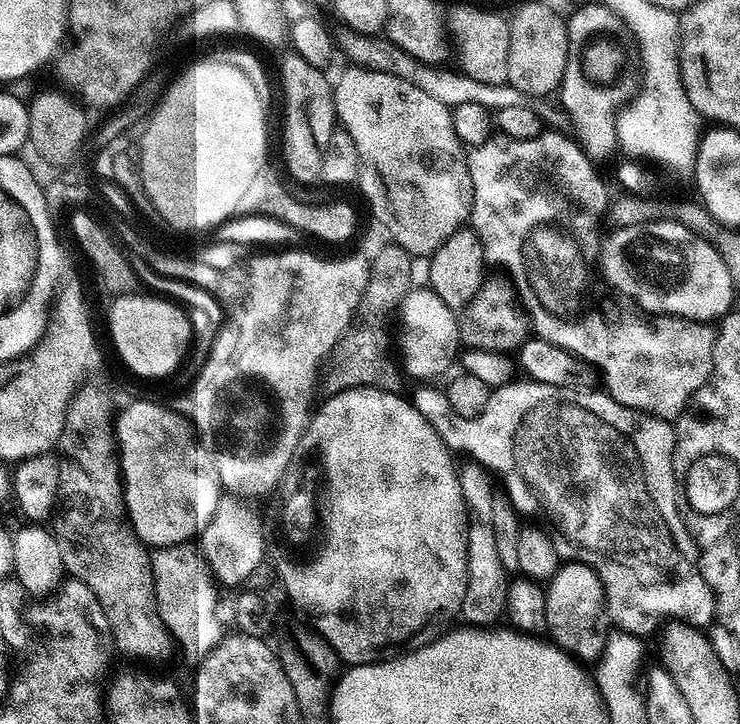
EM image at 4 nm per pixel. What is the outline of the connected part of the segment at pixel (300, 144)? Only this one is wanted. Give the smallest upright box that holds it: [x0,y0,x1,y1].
[280,51,337,184]

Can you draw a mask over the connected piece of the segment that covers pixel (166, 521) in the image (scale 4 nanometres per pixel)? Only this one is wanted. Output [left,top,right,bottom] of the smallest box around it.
[114,400,222,549]

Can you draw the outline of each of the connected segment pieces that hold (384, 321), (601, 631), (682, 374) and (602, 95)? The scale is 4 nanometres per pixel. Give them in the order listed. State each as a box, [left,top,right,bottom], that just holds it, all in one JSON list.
[[322,242,413,396],[544,563,610,662],[575,300,717,421],[558,2,638,162]]

